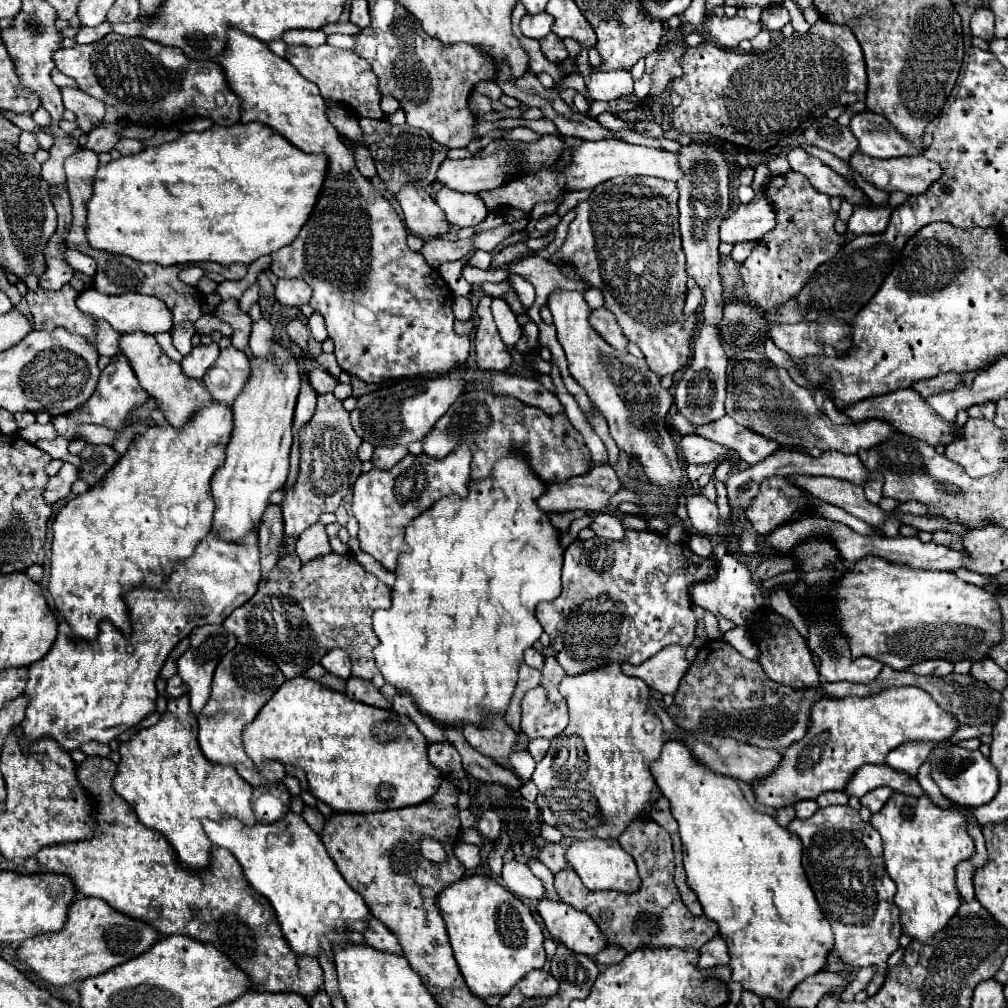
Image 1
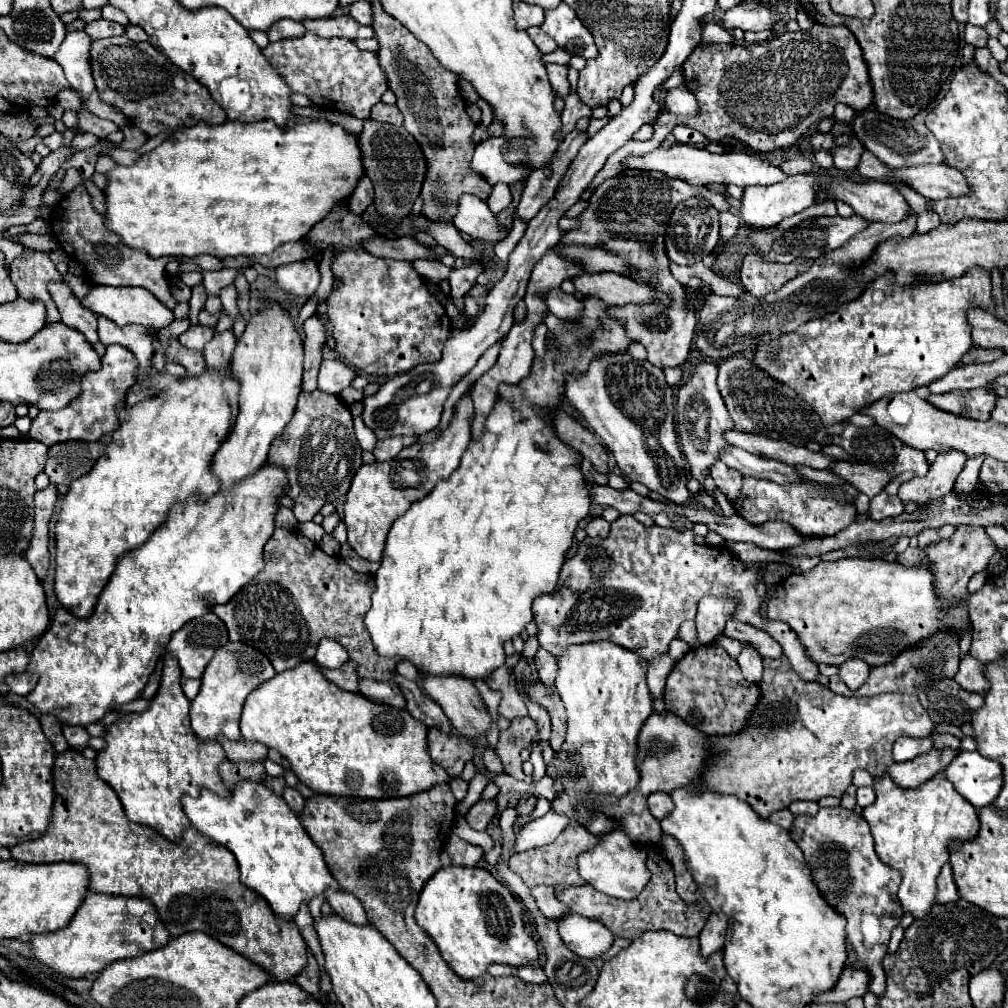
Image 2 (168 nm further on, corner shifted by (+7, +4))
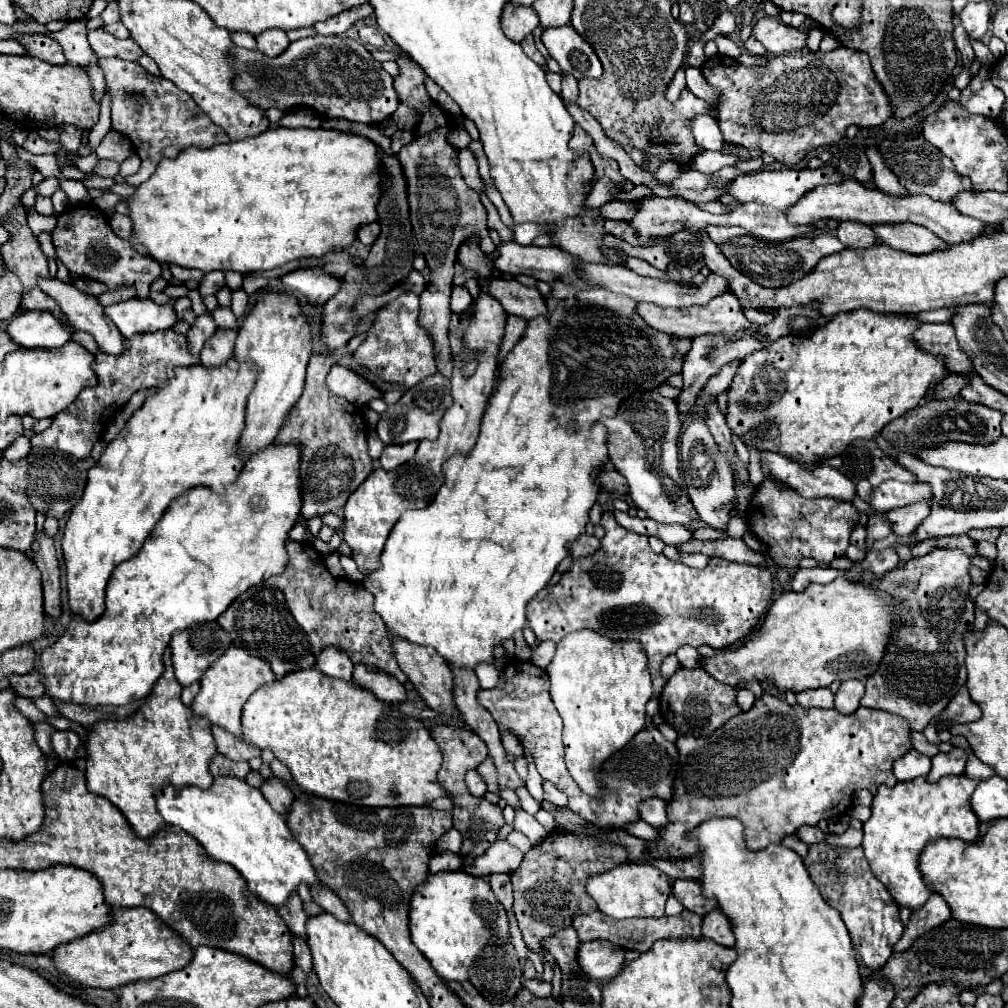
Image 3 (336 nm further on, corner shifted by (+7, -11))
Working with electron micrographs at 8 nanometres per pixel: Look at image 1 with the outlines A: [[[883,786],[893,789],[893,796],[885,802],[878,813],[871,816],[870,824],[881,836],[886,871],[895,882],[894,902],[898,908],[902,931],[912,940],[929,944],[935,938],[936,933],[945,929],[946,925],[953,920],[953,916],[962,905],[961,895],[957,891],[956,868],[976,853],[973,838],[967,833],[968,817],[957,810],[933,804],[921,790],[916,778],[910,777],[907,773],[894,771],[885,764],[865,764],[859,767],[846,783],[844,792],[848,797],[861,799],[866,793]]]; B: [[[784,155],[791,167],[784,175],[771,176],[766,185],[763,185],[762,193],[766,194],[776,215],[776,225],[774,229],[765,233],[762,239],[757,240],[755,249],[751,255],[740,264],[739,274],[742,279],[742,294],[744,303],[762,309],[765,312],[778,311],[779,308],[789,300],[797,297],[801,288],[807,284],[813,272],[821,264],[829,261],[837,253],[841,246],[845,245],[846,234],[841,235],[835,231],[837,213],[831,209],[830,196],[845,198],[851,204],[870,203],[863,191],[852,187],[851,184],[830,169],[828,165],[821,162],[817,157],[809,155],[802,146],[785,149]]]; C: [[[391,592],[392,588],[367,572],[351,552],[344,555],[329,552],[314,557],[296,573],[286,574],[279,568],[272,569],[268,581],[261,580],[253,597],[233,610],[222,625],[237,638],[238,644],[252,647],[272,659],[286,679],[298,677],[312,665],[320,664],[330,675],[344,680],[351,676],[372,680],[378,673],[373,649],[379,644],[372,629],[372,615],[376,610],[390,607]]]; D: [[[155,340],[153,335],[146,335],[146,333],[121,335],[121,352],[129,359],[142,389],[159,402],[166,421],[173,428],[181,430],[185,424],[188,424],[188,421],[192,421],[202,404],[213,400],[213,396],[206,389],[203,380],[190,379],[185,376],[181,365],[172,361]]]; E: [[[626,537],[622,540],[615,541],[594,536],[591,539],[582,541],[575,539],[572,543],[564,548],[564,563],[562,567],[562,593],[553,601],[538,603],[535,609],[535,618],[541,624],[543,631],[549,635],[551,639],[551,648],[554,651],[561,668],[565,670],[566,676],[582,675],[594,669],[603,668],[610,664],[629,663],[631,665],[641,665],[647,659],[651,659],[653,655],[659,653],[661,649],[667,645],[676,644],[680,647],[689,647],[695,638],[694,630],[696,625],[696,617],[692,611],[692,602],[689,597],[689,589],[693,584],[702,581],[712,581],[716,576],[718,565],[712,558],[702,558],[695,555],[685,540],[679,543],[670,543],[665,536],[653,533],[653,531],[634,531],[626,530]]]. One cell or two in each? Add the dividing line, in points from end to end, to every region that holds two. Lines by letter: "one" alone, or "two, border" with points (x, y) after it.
A: two, border (893, 792), (898, 791), (913, 796), (923, 794)
B: two, border (792, 170), (800, 172), (819, 192), (830, 195)
C: two, border (320, 663), (320, 659), (332, 648), (343, 648), (349, 656), (352, 675)
D: one
E: one

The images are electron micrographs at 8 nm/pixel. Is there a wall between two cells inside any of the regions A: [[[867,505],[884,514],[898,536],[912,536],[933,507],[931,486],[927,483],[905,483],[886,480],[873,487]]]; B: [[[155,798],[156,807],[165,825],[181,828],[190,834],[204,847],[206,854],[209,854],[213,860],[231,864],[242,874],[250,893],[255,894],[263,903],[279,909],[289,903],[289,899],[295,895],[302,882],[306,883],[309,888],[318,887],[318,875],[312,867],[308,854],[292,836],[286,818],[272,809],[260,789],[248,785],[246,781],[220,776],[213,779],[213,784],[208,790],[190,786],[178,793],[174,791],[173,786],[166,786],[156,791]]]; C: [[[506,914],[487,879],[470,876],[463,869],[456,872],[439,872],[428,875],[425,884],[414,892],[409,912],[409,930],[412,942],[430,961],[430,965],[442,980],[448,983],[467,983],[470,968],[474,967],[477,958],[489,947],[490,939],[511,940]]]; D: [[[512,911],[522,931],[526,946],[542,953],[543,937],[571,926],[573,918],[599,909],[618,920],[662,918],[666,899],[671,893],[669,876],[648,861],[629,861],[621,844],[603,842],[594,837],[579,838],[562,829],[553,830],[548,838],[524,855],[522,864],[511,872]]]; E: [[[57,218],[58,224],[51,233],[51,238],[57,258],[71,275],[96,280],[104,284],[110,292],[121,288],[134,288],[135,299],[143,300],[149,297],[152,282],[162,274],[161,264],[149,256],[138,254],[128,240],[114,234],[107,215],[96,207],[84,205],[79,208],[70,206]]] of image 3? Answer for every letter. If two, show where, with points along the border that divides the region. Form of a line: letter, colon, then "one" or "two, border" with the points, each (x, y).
A: two, border (932, 497), (915, 500), (900, 507), (894, 507), (884, 514)
B: one
C: one
D: two, border (628, 861), (591, 875), (585, 881), (585, 891), (597, 908)
E: one

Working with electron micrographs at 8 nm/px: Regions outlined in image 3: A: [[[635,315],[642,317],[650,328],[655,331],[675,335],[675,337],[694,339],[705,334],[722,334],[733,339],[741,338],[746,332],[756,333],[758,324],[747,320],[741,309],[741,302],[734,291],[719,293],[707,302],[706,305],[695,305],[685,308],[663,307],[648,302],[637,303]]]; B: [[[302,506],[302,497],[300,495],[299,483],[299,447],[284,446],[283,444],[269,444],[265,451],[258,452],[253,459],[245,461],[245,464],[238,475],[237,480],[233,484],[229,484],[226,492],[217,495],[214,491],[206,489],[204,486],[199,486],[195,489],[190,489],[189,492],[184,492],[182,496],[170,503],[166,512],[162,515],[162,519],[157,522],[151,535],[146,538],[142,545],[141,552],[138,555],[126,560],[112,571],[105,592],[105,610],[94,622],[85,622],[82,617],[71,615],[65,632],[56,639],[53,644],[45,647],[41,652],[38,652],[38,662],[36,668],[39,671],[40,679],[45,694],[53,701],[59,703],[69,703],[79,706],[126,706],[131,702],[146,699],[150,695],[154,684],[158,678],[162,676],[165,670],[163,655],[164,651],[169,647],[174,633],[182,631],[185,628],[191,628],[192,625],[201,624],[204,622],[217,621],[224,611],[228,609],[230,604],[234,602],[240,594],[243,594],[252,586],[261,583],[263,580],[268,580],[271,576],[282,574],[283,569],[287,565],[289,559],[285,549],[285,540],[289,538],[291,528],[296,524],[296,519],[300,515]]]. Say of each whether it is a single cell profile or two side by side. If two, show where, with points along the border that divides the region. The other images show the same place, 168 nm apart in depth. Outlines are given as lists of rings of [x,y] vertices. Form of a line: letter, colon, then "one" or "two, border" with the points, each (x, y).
A: one
B: one

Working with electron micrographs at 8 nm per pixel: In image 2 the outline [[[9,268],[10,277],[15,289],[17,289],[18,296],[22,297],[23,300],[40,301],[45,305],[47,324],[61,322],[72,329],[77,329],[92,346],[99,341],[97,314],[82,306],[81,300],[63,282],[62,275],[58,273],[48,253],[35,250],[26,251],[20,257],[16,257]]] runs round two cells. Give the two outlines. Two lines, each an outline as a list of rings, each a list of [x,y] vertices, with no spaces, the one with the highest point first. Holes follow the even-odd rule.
[[[26,251],[16,257],[9,267],[9,273],[23,300],[36,300],[46,307],[47,324],[61,322],[60,313],[49,292],[50,282],[63,281],[48,253]]]
[[[63,281],[50,282],[49,292],[60,313],[61,323],[77,329],[93,346],[99,341],[97,314],[85,309],[81,300]]]

